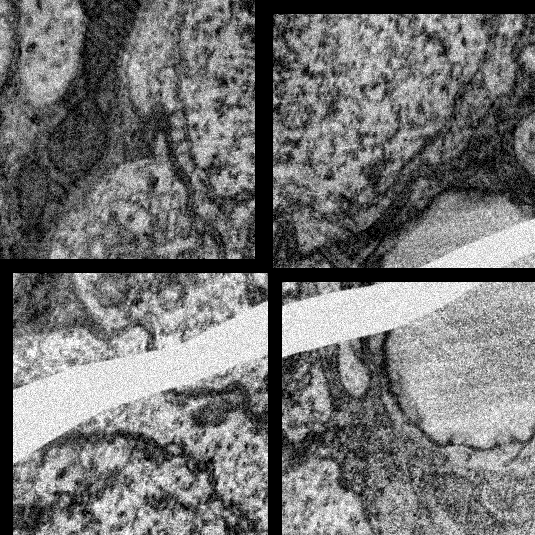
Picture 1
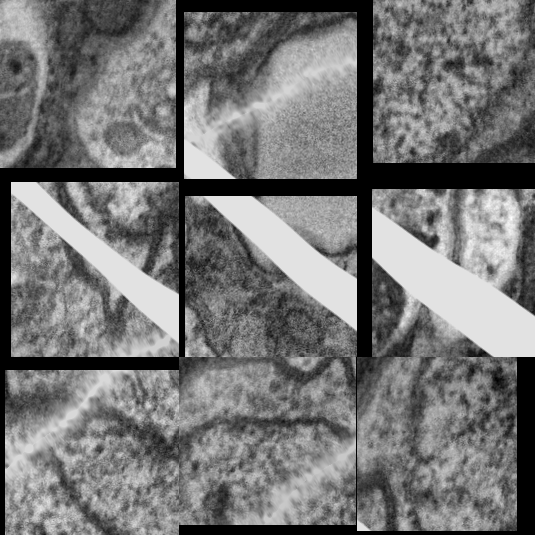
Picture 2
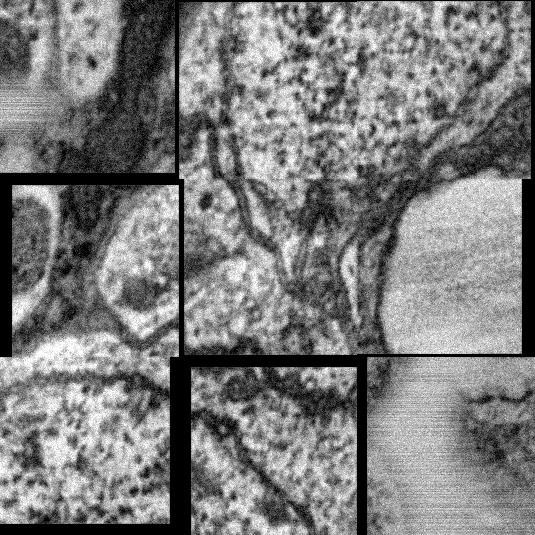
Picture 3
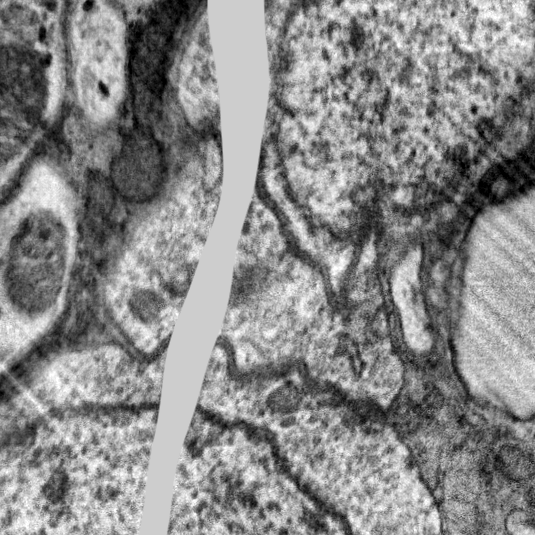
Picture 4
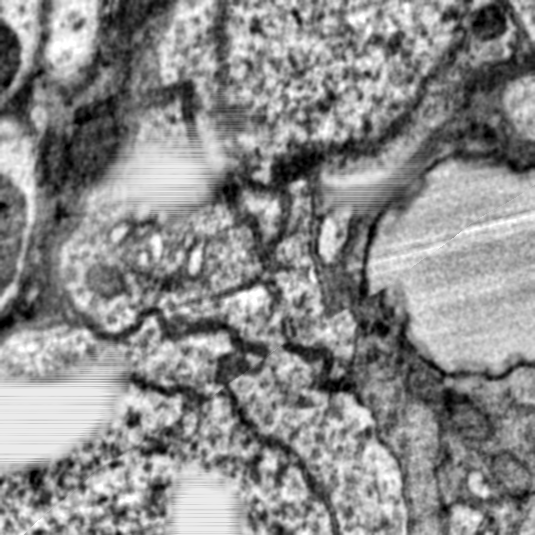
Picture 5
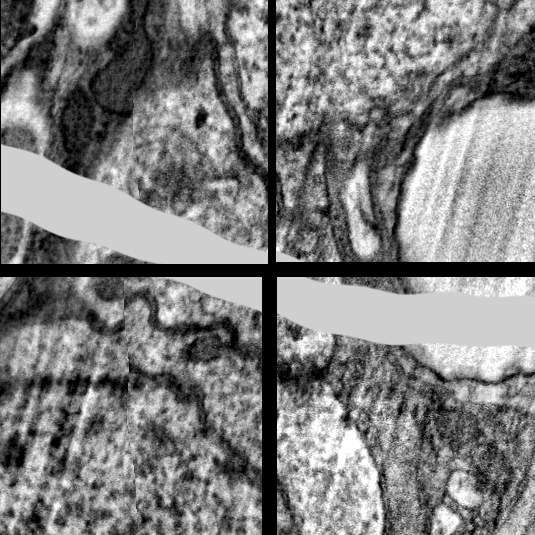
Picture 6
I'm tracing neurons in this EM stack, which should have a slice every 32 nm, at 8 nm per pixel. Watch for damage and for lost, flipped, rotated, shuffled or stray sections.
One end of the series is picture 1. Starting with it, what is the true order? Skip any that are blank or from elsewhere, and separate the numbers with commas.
1, 6, 3, 4, 2, 5

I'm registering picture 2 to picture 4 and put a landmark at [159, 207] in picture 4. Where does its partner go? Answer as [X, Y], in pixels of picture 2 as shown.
[135, 41]

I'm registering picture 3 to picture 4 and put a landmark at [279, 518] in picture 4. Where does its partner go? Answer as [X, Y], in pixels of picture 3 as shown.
[243, 507]

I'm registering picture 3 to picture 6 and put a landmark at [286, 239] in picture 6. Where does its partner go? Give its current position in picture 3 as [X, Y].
[289, 316]

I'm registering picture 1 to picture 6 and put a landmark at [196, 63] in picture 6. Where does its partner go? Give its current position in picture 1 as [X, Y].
[147, 133]

